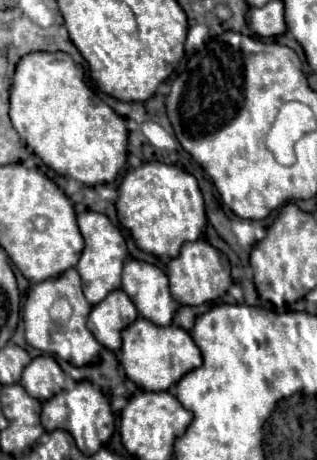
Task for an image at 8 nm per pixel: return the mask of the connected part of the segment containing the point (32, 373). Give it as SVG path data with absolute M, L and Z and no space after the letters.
M53 356L33 358L21 376L21 386L25 386L25 390L41 402L49 400L53 394L59 394L65 384L65 374Z

